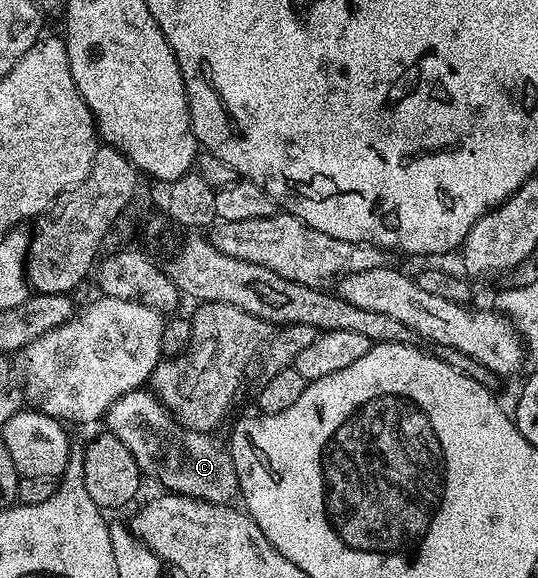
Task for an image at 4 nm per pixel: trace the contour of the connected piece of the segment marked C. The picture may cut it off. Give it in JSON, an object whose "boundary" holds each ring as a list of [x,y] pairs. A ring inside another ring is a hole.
{"boundary":[[[137,390],[131,392],[130,394],[122,394],[122,398],[118,398],[118,402],[114,402],[114,406],[110,406],[110,410],[108,411],[106,417],[106,428],[107,431],[113,432],[117,436],[117,438],[126,445],[126,450],[130,450],[130,454],[134,454],[134,462],[138,462],[138,466],[140,467],[141,473],[145,477],[153,476],[154,479],[157,480],[158,483],[161,484],[161,489],[167,490],[169,493],[178,495],[178,496],[193,496],[196,500],[209,500],[212,504],[227,504],[229,502],[235,501],[233,500],[238,493],[240,492],[240,483],[238,482],[238,478],[236,477],[236,471],[234,470],[234,466],[232,465],[232,453],[229,451],[227,447],[224,448],[219,444],[218,441],[215,440],[215,435],[209,434],[207,432],[199,432],[198,430],[194,430],[193,428],[187,428],[186,426],[182,426],[175,420],[172,416],[172,411],[165,406],[165,404],[158,399],[151,391],[148,390]]]}

